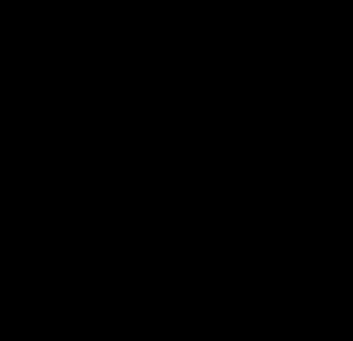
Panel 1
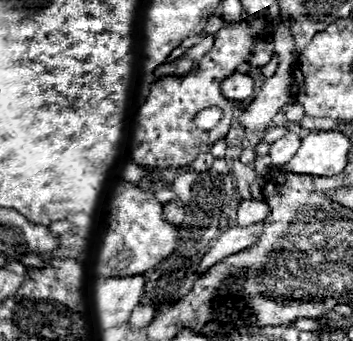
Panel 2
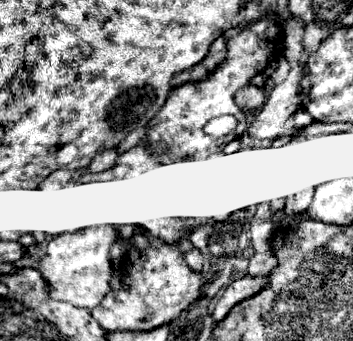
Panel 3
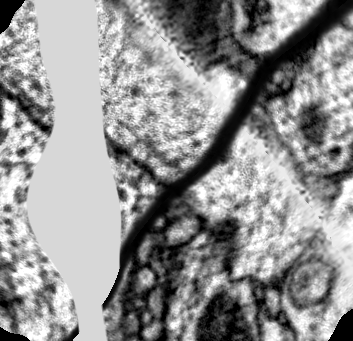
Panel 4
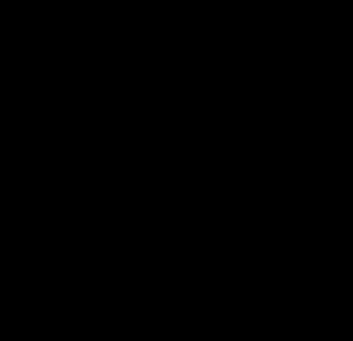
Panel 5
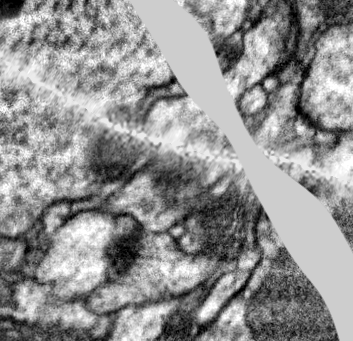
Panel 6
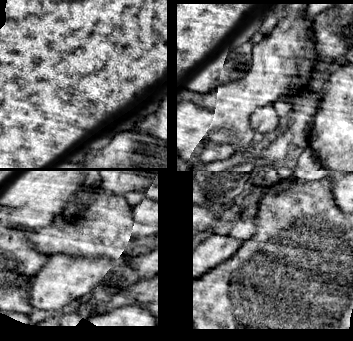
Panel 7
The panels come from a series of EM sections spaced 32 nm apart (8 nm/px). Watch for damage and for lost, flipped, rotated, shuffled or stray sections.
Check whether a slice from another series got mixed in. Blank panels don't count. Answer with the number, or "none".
4

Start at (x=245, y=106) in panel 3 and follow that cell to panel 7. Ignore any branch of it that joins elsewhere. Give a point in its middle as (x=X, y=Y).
(x=267, y=120)

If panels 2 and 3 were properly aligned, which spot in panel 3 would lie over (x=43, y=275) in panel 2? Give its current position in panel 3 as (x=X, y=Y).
(x=3, y=278)

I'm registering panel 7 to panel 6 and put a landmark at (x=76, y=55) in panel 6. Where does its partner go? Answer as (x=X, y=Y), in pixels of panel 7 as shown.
(x=134, y=65)

